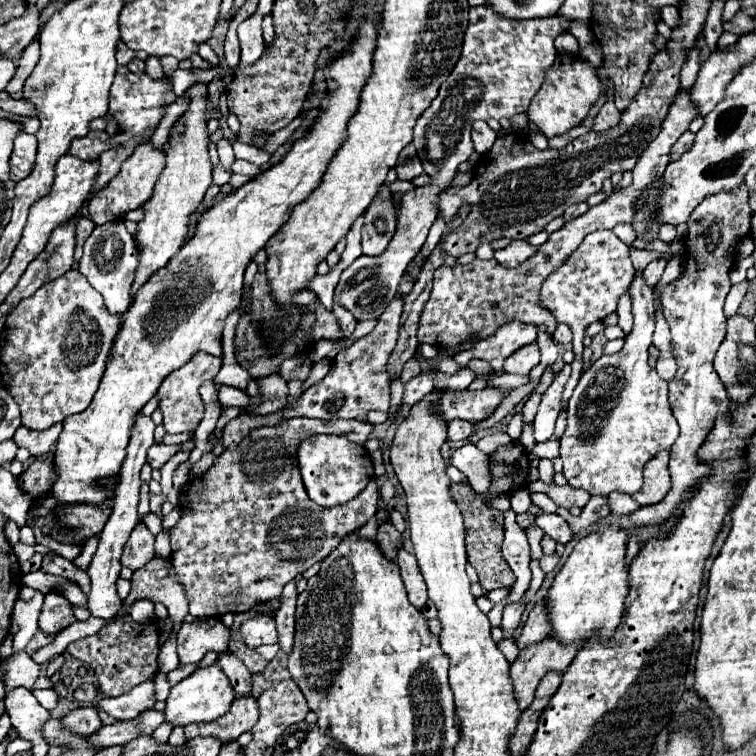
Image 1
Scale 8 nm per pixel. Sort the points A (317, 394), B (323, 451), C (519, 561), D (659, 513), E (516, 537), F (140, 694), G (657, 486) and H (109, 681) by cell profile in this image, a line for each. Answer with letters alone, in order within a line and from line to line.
A
B
C E
D
F
G
H

